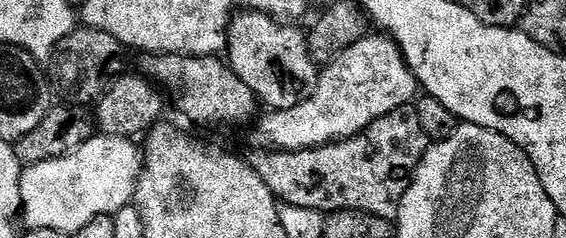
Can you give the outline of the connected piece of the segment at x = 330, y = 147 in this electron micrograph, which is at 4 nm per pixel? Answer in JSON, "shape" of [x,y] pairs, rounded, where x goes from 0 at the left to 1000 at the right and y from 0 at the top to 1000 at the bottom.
{"shape":[[[733,454],[698,462],[654,521],[638,563],[610,580],[604,597],[585,597],[574,613],[557,613],[546,630],[481,630],[459,639],[442,664],[447,714],[463,739],[470,790],[486,815],[496,853],[511,849],[527,874],[548,874],[567,891],[636,882],[641,899],[659,899],[670,916],[696,924],[707,887],[707,845],[728,769],[742,681],[753,655],[760,588],[739,504]]]}

